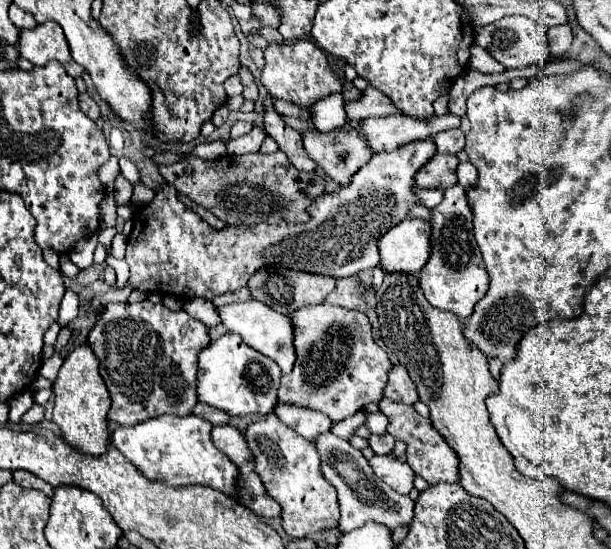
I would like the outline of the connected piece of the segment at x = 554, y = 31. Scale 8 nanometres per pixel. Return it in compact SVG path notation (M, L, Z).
M552 27L548 29L548 39L550 39L550 47L552 47L552 55L556 59L564 57L570 51L572 45L572 29L566 27Z

